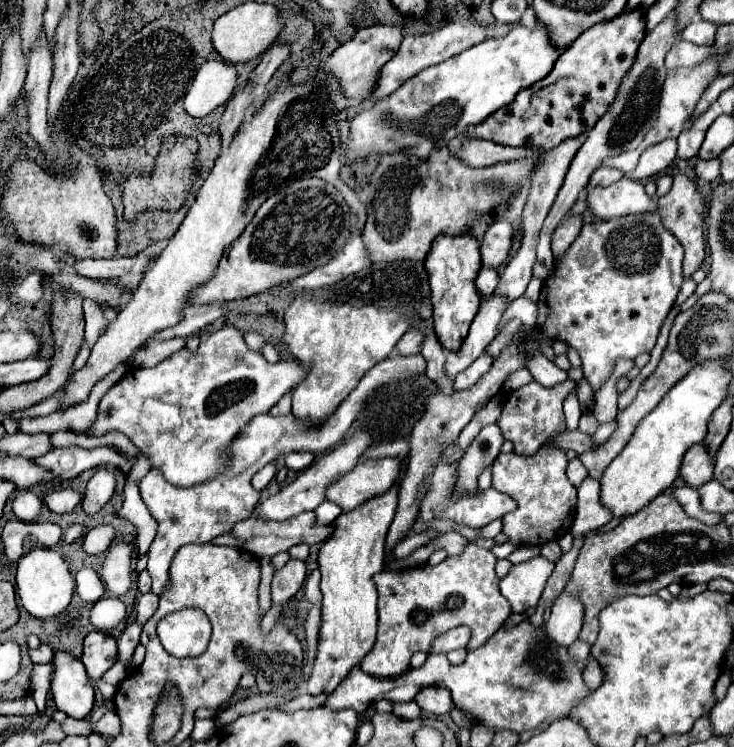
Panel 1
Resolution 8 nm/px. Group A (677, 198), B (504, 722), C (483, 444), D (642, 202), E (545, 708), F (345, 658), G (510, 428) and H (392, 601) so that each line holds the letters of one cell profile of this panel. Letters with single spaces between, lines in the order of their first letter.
A
B E
C
D
F
G
H

